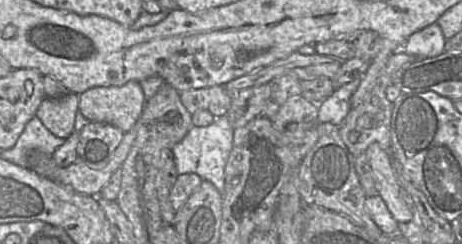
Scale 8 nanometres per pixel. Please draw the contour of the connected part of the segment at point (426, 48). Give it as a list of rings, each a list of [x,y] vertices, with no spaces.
[[[434,22],[409,36],[400,50],[418,58],[432,58],[445,51],[446,41],[440,26]]]

